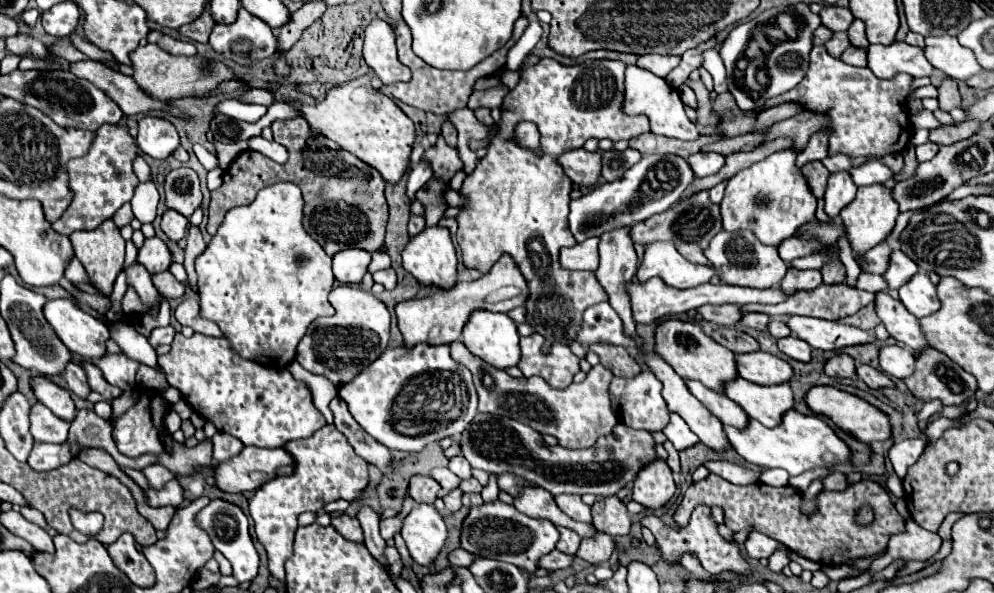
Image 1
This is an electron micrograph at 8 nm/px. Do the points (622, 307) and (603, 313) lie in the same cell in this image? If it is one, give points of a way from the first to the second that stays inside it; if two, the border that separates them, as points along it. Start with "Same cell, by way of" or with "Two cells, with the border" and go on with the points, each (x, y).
Two cells, with the border (608, 300), (608, 303), (614, 308), (614, 311), (616, 311), (618, 317), (620, 317), (620, 319), (622, 320), (623, 332), (629, 338), (638, 341)

